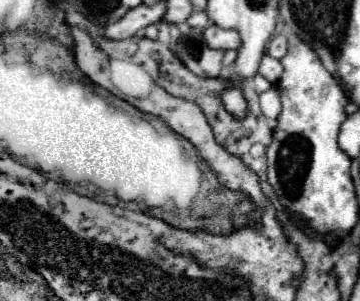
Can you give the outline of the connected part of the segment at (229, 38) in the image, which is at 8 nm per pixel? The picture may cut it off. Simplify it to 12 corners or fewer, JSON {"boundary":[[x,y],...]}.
{"boundary":[[219,29],[203,31],[209,49],[237,49],[241,45],[237,31]]}

